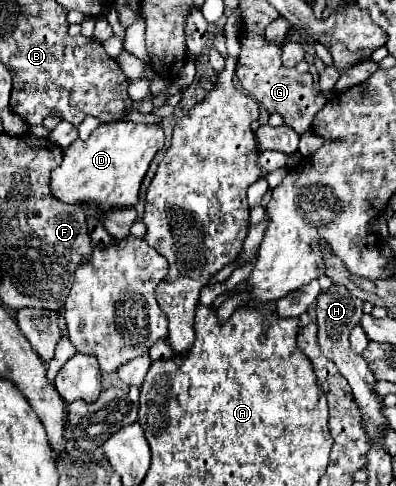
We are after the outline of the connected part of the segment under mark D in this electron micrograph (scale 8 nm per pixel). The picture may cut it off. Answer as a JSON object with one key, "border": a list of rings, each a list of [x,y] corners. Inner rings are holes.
{"border":[[[132,121],[102,123],[98,129],[92,131],[88,141],[74,141],[64,151],[64,161],[60,163],[60,167],[56,167],[50,173],[50,191],[62,203],[86,205],[86,209],[94,211],[90,215],[98,215],[98,213],[104,215],[106,211],[112,211],[112,209],[136,207],[142,179],[154,155],[162,149],[162,145],[164,145],[164,131],[160,125],[144,125],[144,123],[132,123]]]}

